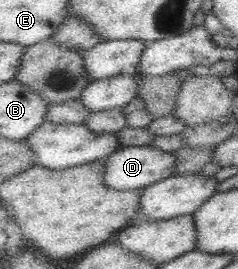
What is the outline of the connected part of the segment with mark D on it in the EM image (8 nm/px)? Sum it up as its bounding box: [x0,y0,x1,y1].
[103,146,174,190]

